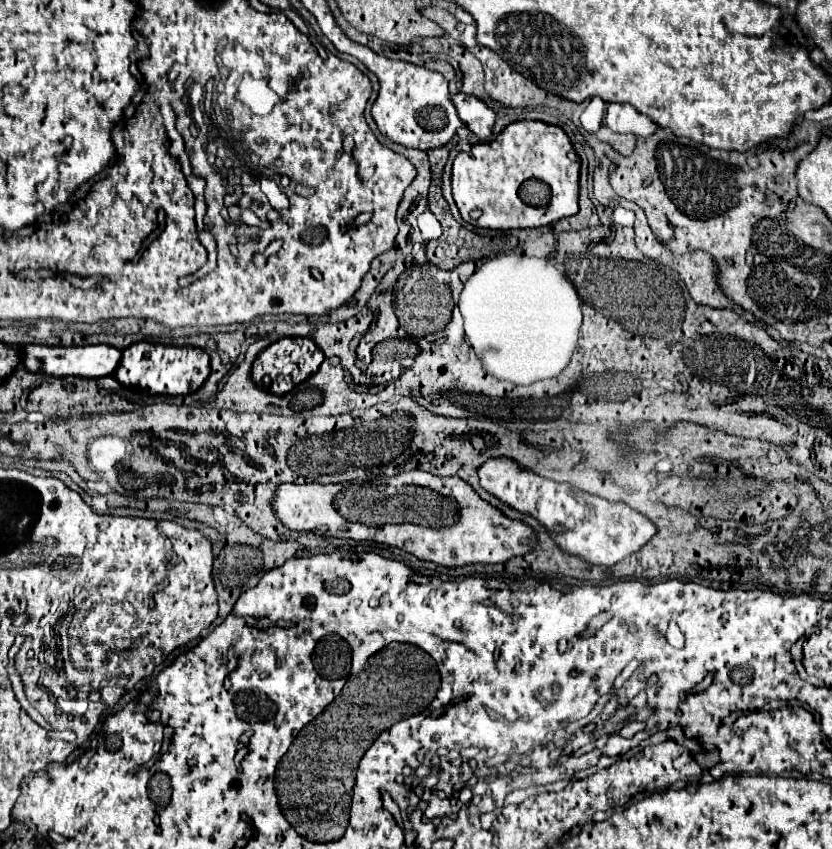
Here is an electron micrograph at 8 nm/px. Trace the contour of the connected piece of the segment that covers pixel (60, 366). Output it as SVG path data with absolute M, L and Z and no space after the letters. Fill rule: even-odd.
M27 344L19 346L21 350L21 364L27 370L45 372L49 376L83 376L83 378L103 378L113 374L113 370L119 364L121 352L113 346L99 344L99 346L39 346L39 344ZM39 360L45 360L43 366L39 366Z

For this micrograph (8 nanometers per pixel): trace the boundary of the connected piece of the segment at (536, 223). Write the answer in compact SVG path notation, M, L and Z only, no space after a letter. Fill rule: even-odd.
M521 120L521 122L513 122L509 124L493 142L489 144L477 144L473 146L471 154L467 152L459 152L455 162L453 162L453 200L463 216L465 222L479 226L479 228L493 228L493 230L509 230L509 228L539 228L539 226L549 226L565 216L573 216L579 212L579 162L571 162L567 158L567 154L571 152L571 142L567 138L567 134L559 128L559 126L551 126L545 122L535 122L535 120ZM473 210L481 210L481 216L477 220L473 220L469 214Z

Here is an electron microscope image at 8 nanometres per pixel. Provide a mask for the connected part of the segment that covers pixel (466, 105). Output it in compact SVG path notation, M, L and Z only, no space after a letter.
M455 94L453 104L459 112L459 118L473 134L483 140L491 136L491 128L495 124L495 112L491 108L487 108L479 98L467 94Z

